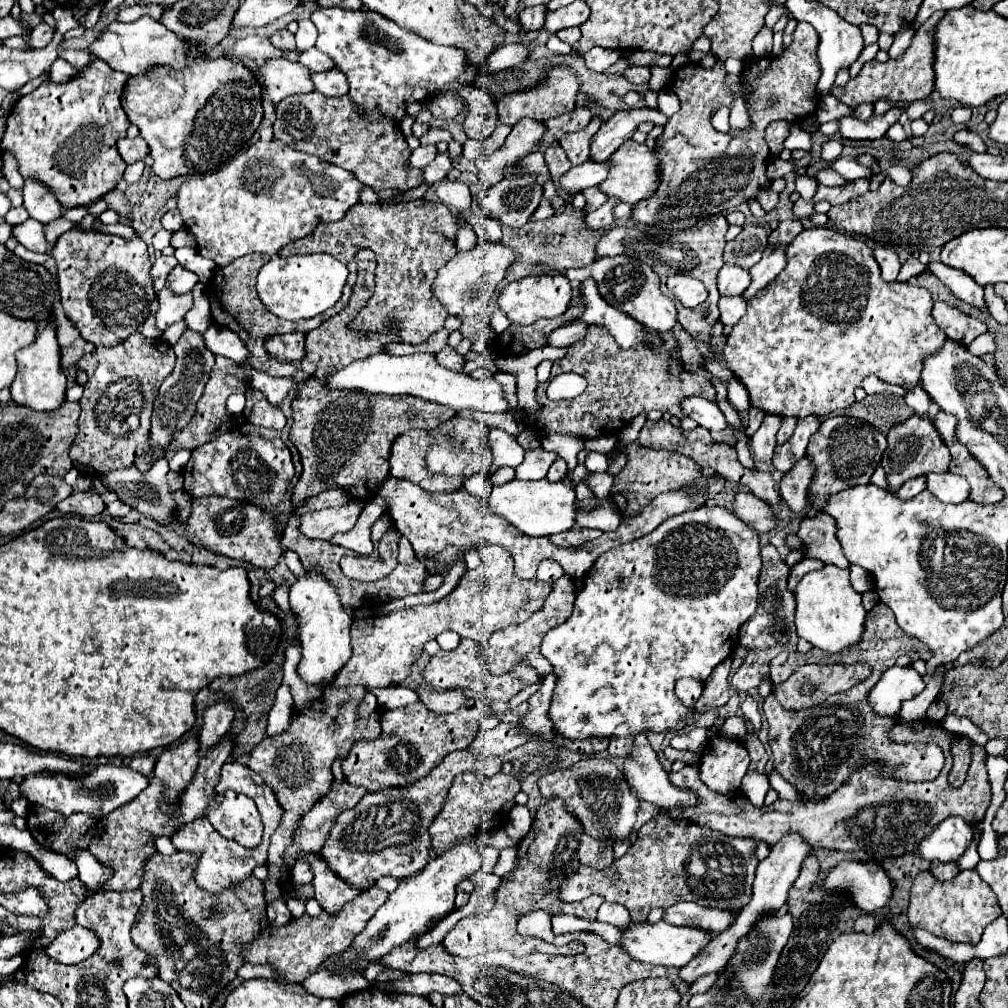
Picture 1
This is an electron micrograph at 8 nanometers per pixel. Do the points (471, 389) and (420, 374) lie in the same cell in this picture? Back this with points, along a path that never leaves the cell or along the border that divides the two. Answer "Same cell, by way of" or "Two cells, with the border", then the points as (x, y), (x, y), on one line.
Same cell, by way of (426, 381)

